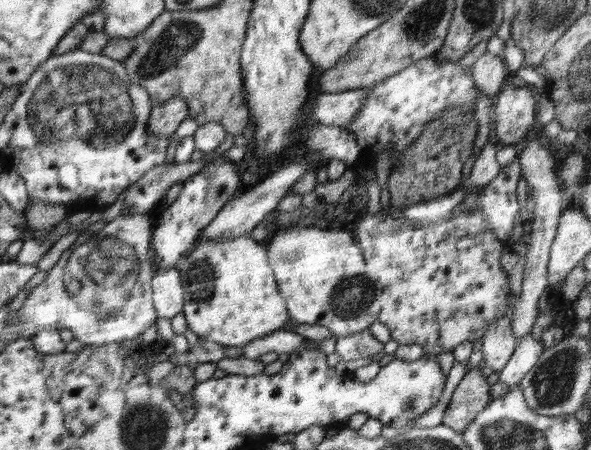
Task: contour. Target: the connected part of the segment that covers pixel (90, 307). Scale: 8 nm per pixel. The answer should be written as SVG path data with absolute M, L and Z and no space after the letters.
M149 213L120 215L96 233L78 236L17 311L24 338L46 329L70 329L85 345L113 344L136 338L156 323L151 284L156 268L150 261L153 223Z

